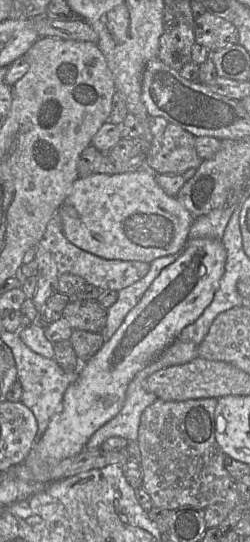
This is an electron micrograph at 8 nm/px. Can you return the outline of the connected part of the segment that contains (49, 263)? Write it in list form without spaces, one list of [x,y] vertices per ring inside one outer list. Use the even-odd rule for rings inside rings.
[[[58,212],[54,213],[50,221],[47,224],[45,233],[39,243],[36,246],[37,252],[35,255],[35,260],[38,263],[38,273],[37,273],[37,291],[33,297],[34,306],[38,312],[38,321],[39,314],[42,312],[47,299],[57,292],[57,281],[58,277],[65,273],[70,273],[82,277],[86,283],[91,284],[100,288],[101,290],[113,290],[120,291],[135,282],[143,278],[150,269],[150,263],[141,262],[141,261],[122,261],[122,260],[107,260],[86,252],[79,247],[72,244],[64,235],[62,220]]]

